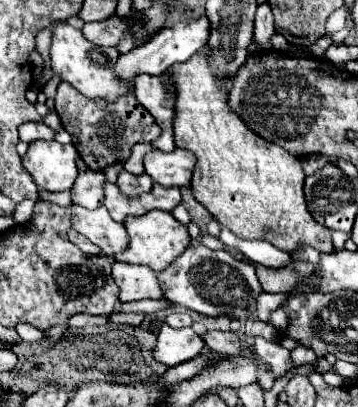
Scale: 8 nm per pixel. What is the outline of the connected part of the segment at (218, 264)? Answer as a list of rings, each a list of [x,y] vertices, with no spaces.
[[[191,244],[159,274],[159,278],[161,286],[165,286],[165,298],[173,304],[185,306],[209,318],[257,318],[257,296],[263,292],[263,288],[255,268],[243,260],[233,258],[225,250],[209,250],[203,244]]]

